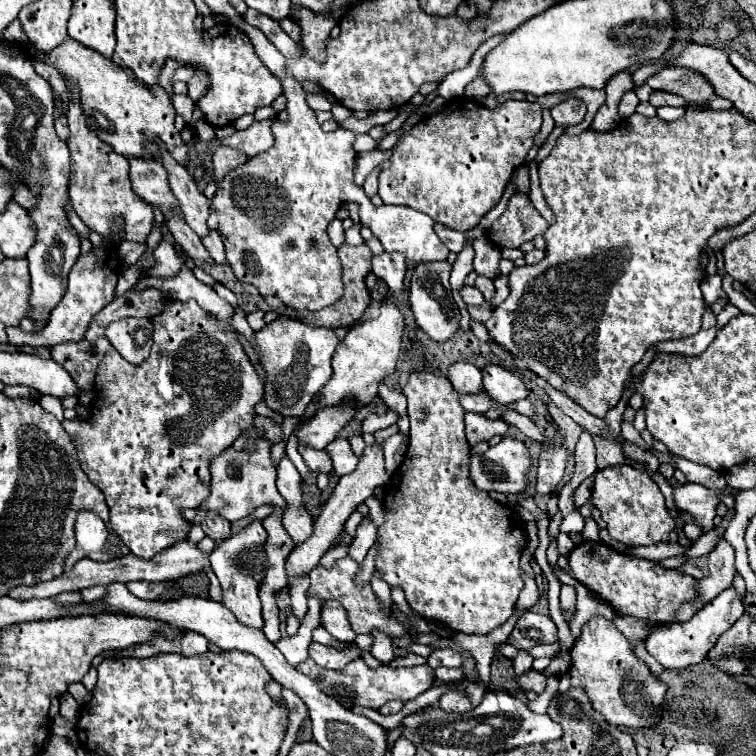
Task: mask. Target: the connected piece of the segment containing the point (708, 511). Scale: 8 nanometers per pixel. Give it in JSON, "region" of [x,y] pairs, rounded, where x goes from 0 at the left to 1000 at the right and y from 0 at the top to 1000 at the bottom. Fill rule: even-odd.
{"region":[[[905,640],[892,646],[892,664],[897,667],[899,675],[910,677],[921,693],[937,704],[944,698],[944,683],[947,672],[955,664],[955,656],[968,656],[974,653],[971,646],[958,646],[958,648],[939,648],[926,640]]]}

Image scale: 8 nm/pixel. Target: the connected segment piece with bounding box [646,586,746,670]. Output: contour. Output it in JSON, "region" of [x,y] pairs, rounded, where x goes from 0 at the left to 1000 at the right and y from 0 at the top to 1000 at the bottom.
{"region":[[[971,775],[960,778],[947,788],[942,799],[934,799],[929,807],[923,807],[910,823],[892,823],[892,825],[873,825],[865,828],[862,836],[854,844],[854,860],[878,881],[878,884],[910,884],[915,878],[923,878],[934,870],[939,857],[947,852],[947,847],[987,810],[984,791],[974,783]]]}

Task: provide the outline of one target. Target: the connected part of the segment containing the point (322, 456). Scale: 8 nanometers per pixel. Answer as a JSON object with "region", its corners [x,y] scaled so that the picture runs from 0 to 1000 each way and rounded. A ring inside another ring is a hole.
{"region":[[[397,585],[394,598],[399,601],[407,619],[413,619],[415,624],[426,624],[426,627],[434,627],[434,630],[442,624],[439,608],[434,606],[434,601],[429,595],[413,595],[413,590],[405,590],[402,585]]]}

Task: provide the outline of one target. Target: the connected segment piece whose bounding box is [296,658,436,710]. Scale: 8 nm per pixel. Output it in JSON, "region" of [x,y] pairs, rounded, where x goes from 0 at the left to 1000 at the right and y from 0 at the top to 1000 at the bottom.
{"region":[[[405,870],[397,881],[392,881],[394,889],[410,894],[413,899],[423,902],[426,915],[434,921],[442,921],[455,937],[468,937],[468,934],[484,934],[500,939],[505,931],[513,926],[532,926],[540,929],[550,923],[553,918],[563,915],[574,905],[574,886],[561,881],[548,881],[548,884],[513,884],[513,881],[500,881],[500,884],[487,884],[479,870],[466,873],[455,886],[431,886],[421,878],[415,878],[413,870]]]}

